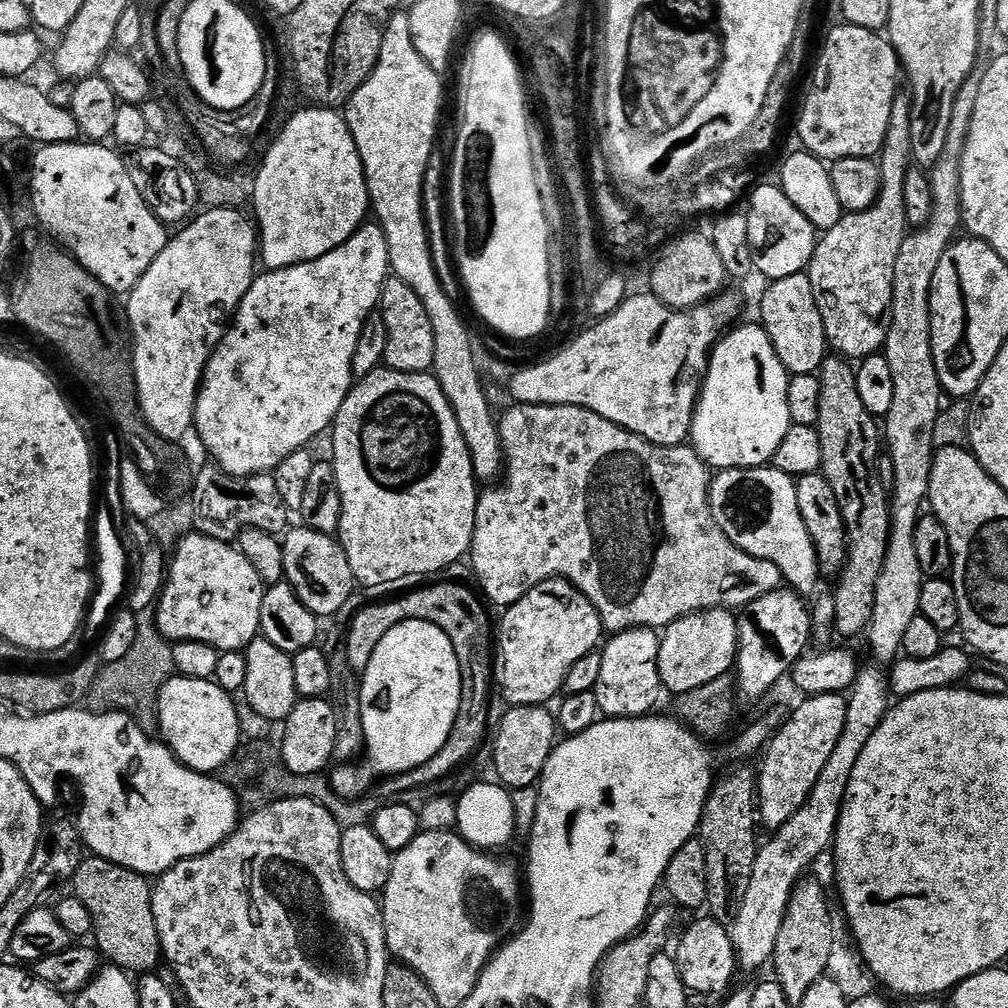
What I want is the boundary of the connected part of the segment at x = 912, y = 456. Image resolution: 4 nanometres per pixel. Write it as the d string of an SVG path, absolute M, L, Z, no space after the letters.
M974 70L966 78L962 90L954 98L954 110L950 114L950 134L946 134L946 147L942 150L938 162L934 162L928 172L928 181L932 191L932 209L930 218L921 228L909 231L902 242L902 250L898 250L898 262L894 262L894 286L892 287L892 311L888 322L888 337L884 343L882 354L886 362L890 362L890 374L894 374L894 402L890 402L890 410L882 424L882 436L886 441L886 455L894 458L894 482L890 486L890 511L892 514L889 530L888 549L885 554L885 565L876 586L876 604L873 606L872 619L866 631L868 644L872 652L882 659L892 662L901 655L906 630L910 622L920 615L920 595L926 577L922 574L922 566L918 566L918 550L914 550L914 530L918 526L922 509L925 507L930 490L930 474L932 461L937 451L934 442L934 430L940 423L942 405L940 396L942 389L938 370L934 366L932 353L932 335L930 334L930 290L934 282L934 274L938 270L938 262L942 262L942 254L946 254L949 244L957 235L956 227L962 224L960 215L960 163L962 150L966 146L966 138L970 130L970 118L974 118L974 102L978 98L978 86L982 86L983 71Z

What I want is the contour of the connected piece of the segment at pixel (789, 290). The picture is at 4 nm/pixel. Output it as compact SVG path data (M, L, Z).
M804 272L790 274L790 278L773 280L767 285L760 300L759 323L766 330L782 366L792 376L819 373L830 345L822 326L822 314L818 314L818 302L814 302L814 286Z

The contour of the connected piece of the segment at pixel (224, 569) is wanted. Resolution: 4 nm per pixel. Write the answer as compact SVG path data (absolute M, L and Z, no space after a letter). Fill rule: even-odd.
M195 530L187 533L170 556L163 591L155 605L158 630L170 642L190 641L206 643L220 652L238 652L247 649L250 641L260 636L262 598L265 585L258 578L258 570L240 553L239 547L224 540L203 536Z

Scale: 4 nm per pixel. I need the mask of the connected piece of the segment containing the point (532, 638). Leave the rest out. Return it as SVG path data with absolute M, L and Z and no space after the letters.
M559 578L534 586L534 590L530 590L516 604L511 604L501 616L504 617L498 620L498 688L504 691L505 698L509 700L507 703L512 706L544 706L549 703L547 700L555 701L561 695L570 666L574 666L578 658L586 658L586 654L597 651L601 643L600 635L606 632L593 604L569 580Z

